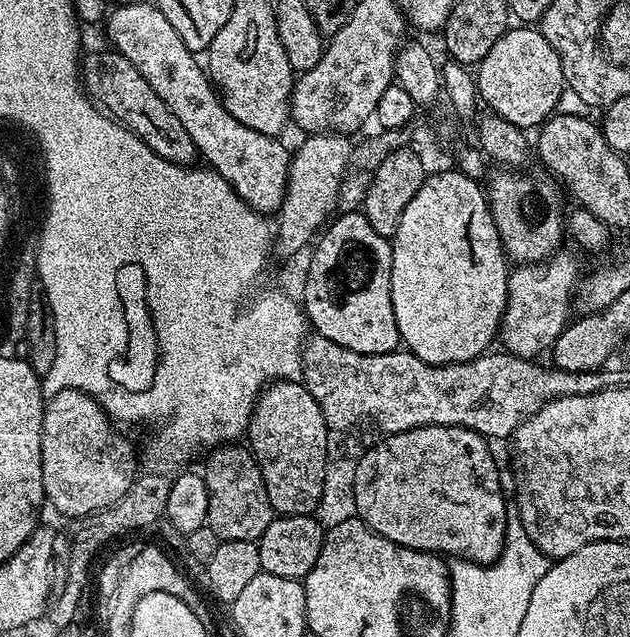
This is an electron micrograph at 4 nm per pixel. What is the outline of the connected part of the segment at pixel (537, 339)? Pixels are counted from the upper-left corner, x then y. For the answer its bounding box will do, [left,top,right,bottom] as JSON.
[499,252,582,359]

